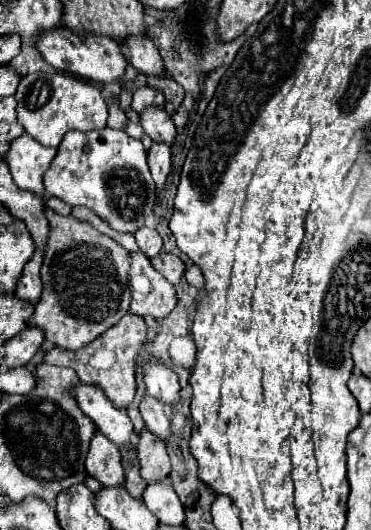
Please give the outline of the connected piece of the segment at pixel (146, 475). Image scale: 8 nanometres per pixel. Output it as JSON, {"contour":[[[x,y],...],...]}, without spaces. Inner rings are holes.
{"contour":[[[143,429],[137,443],[137,457],[141,465],[141,477],[145,481],[169,481],[169,453],[161,439]]]}

